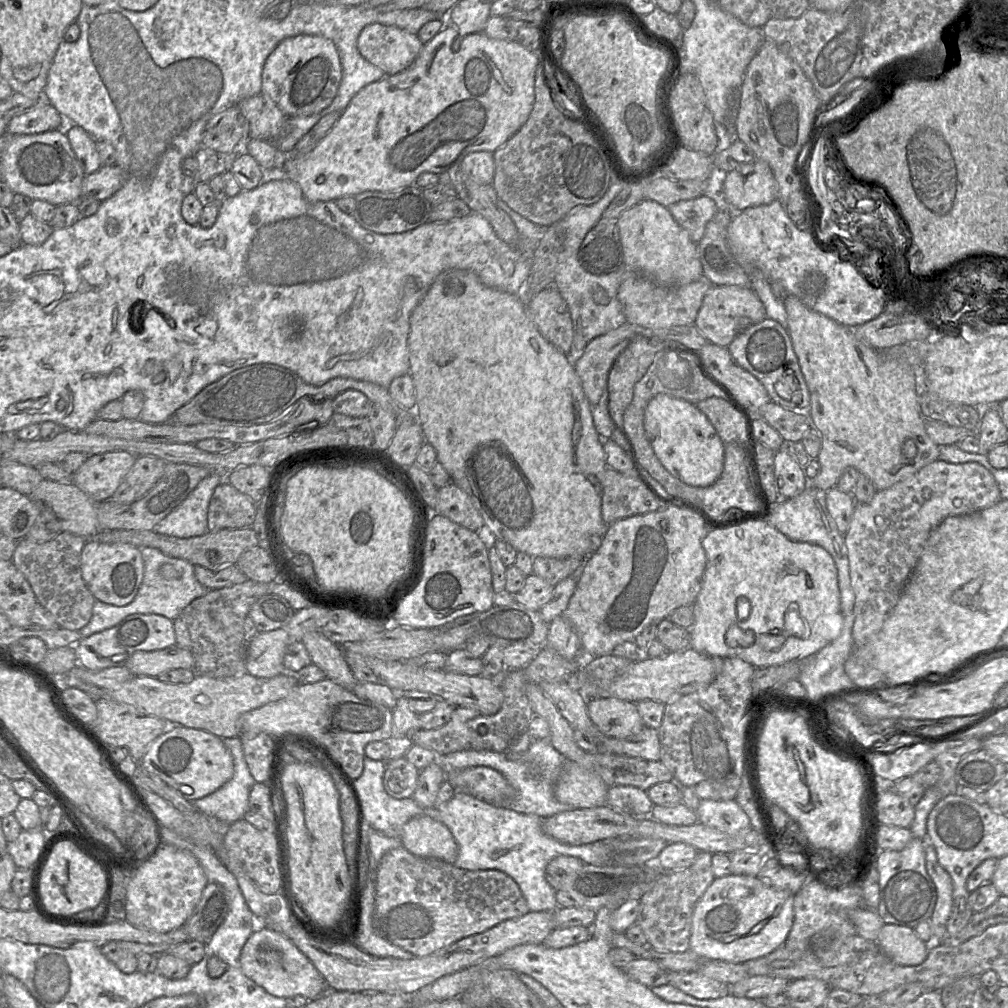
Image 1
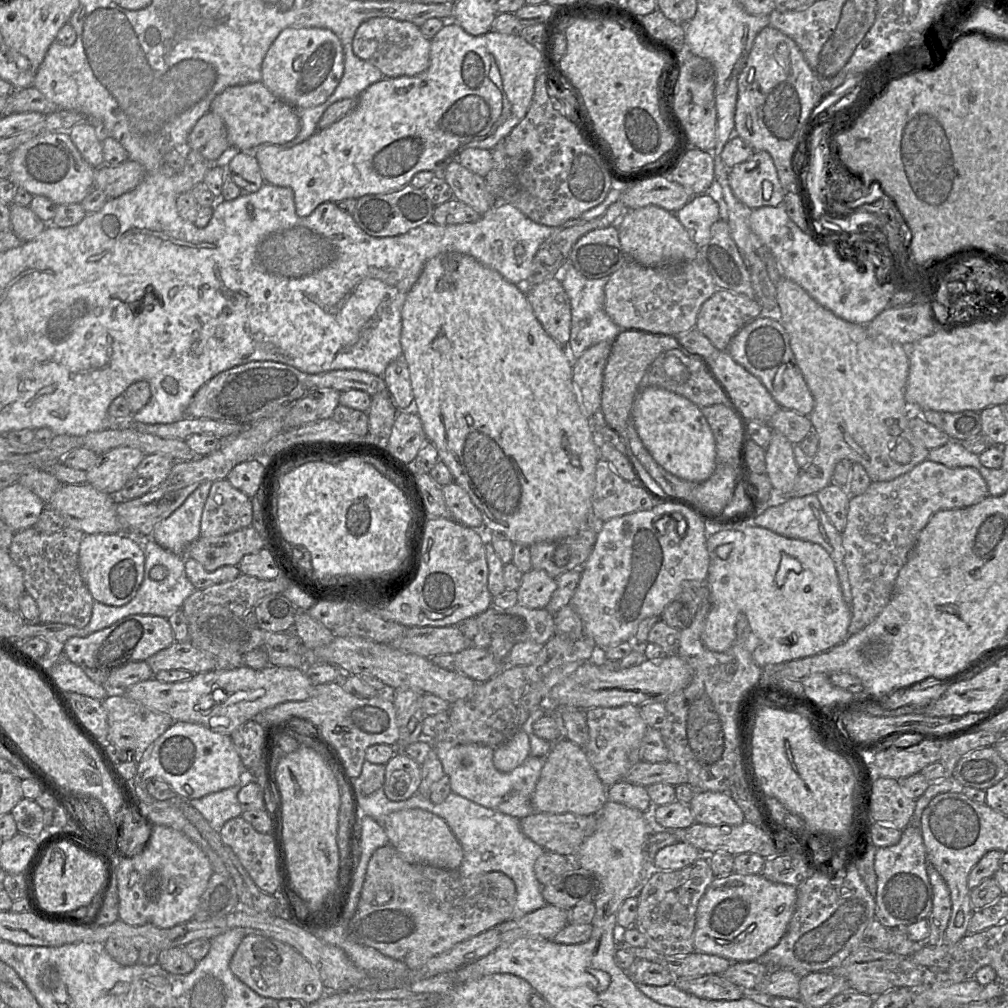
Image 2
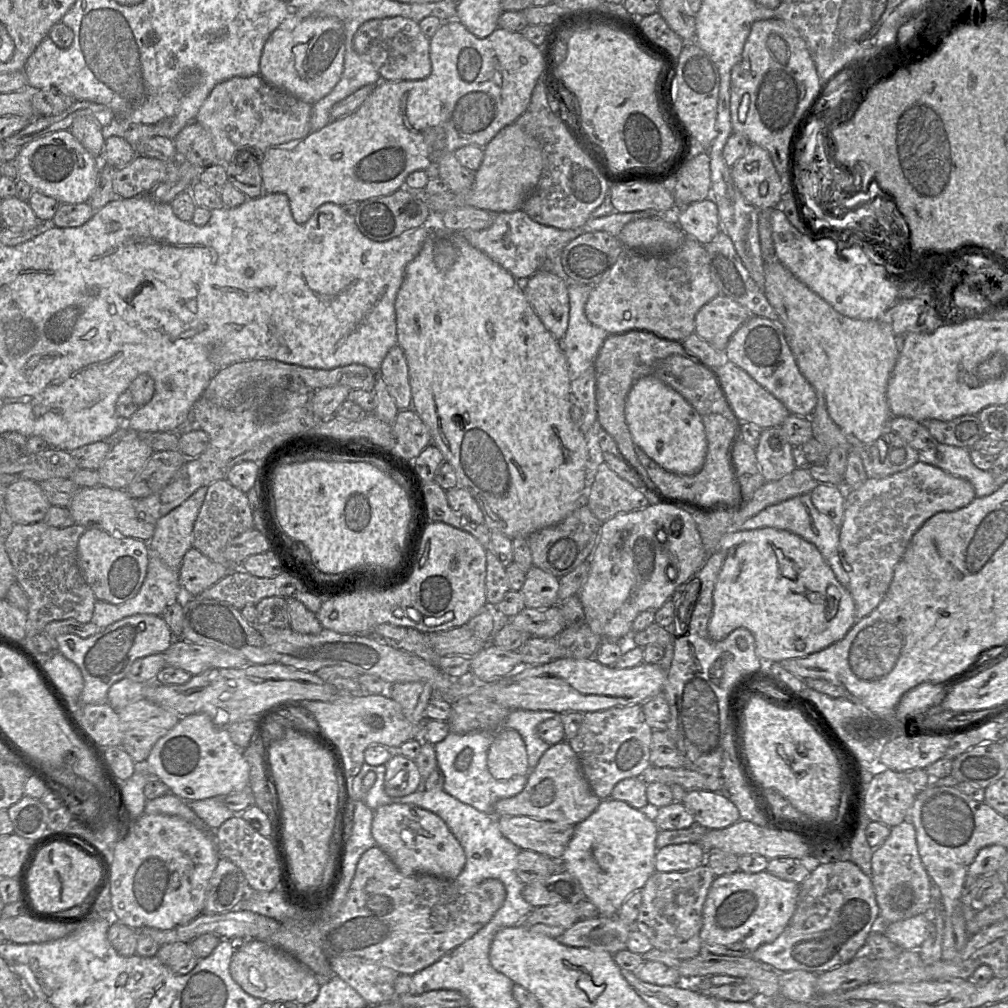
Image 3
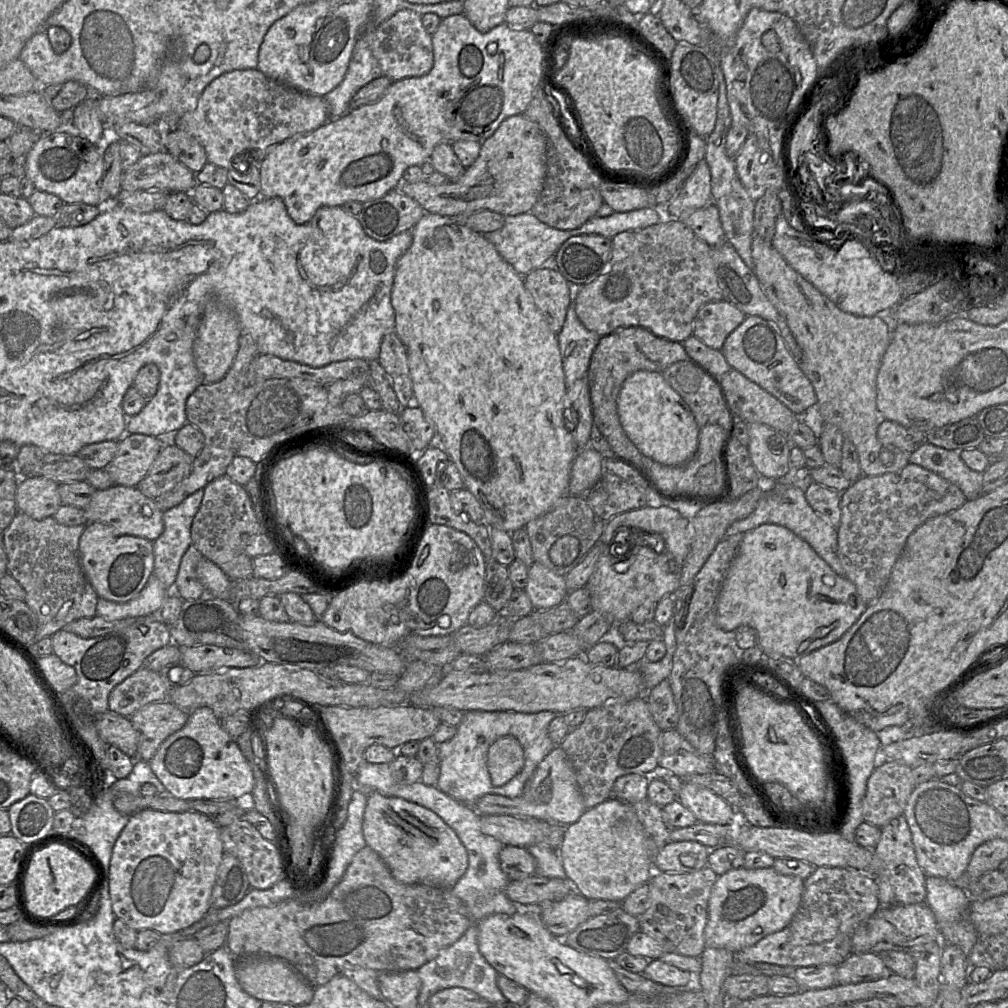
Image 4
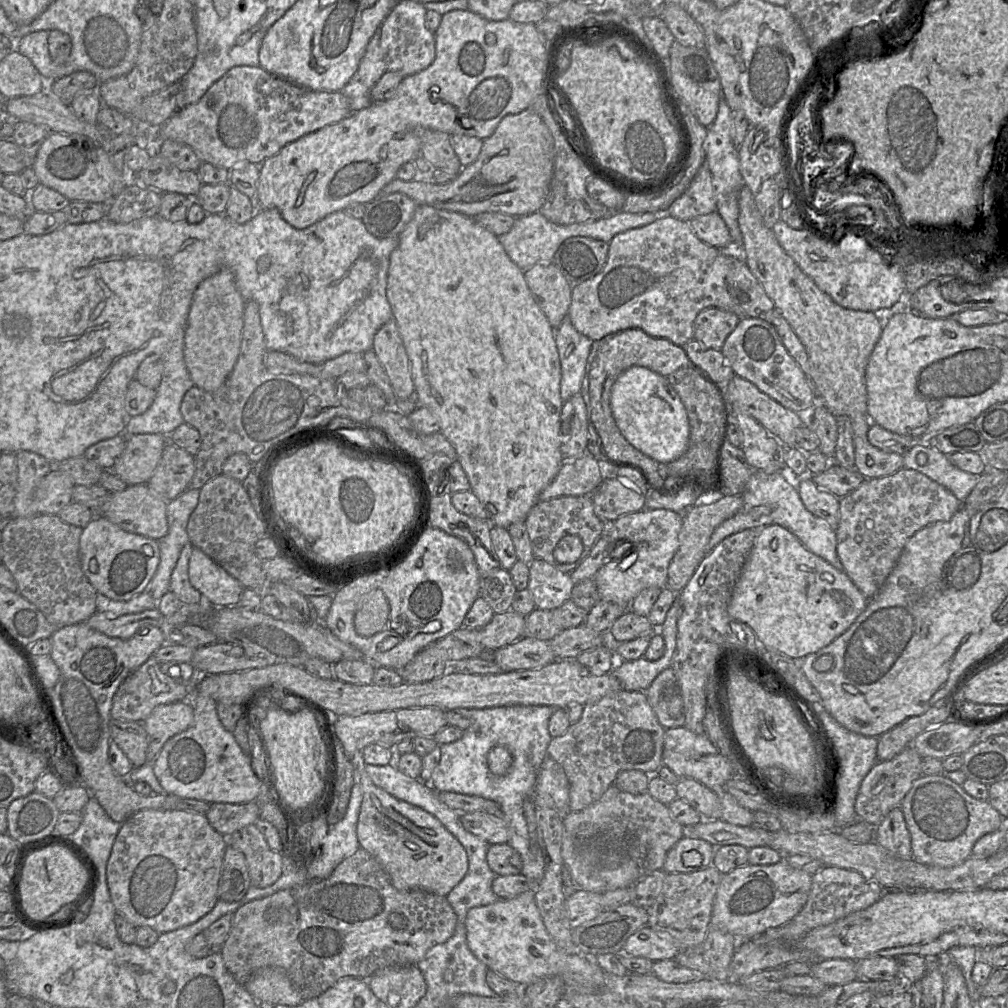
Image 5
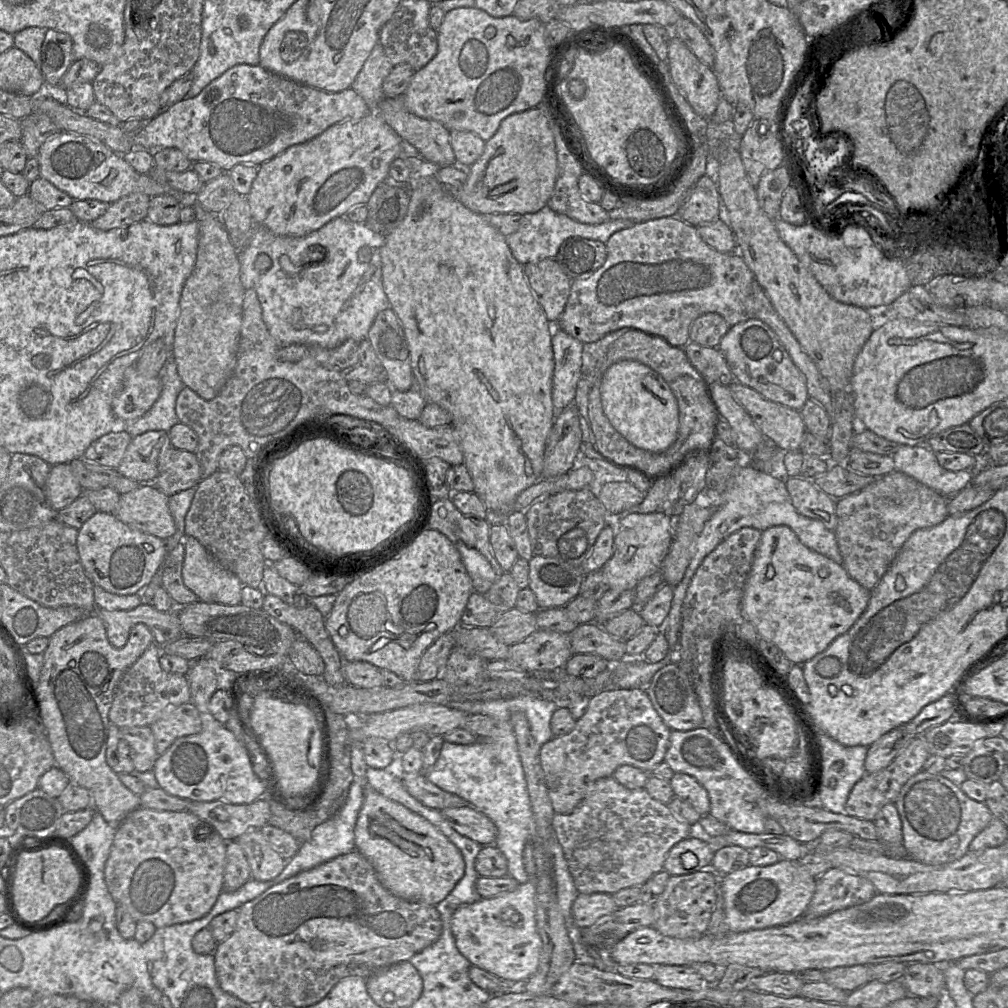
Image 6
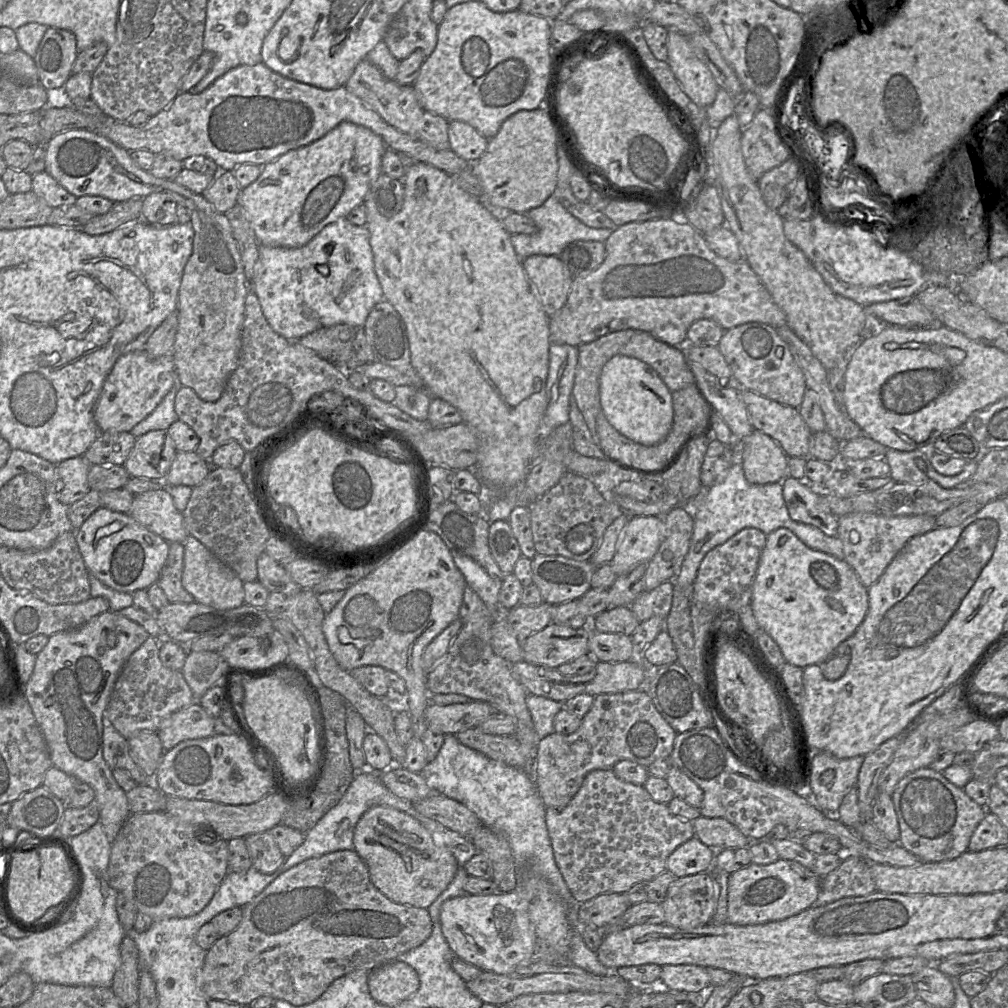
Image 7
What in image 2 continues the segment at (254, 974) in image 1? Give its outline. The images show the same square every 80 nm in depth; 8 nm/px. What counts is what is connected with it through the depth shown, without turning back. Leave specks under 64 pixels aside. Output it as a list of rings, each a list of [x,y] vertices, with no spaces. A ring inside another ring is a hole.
[[[261,935],[244,936],[230,961],[230,969],[257,994],[275,1000],[298,999],[309,1005],[327,992],[315,968],[299,952],[288,944]]]

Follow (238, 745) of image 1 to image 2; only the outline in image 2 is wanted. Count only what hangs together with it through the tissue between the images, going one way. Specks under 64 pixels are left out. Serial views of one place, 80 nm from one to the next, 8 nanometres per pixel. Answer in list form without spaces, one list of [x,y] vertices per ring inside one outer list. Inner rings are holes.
[[[238,784],[202,798],[193,799],[190,804],[206,818],[214,829],[220,830],[228,820],[239,817],[243,813],[237,798],[241,787],[242,784]]]

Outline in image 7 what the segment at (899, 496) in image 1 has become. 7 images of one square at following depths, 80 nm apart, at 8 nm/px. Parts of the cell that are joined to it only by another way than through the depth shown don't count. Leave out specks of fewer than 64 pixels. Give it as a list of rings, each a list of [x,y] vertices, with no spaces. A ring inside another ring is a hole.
[[[851,513],[838,518],[837,537],[843,544],[844,561],[866,588],[874,584],[914,536],[936,527],[936,518],[927,515],[885,517],[870,513]]]

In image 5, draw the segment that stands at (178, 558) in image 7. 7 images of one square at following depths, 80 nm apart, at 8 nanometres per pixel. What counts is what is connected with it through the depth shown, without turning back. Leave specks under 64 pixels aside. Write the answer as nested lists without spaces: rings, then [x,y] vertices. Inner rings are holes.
[[[189,541],[182,549],[172,572],[169,591],[173,592],[182,604],[196,604],[204,600],[202,594],[189,581],[188,566],[193,545]]]

